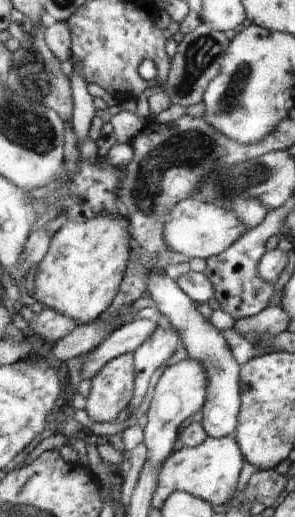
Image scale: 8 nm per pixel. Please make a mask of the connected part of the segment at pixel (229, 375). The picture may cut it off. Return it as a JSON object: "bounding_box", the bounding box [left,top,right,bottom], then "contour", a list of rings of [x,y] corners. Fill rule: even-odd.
{"bounding_box":[147,271,241,438],"contour":[[[162,271],[147,278],[147,290],[157,314],[164,314],[170,325],[177,330],[183,354],[202,363],[207,372],[206,402],[202,409],[202,426],[208,437],[224,438],[233,436],[240,412],[241,398],[239,385],[240,365],[234,359],[227,340],[222,333],[204,317],[195,302],[178,286],[173,272]]]}

